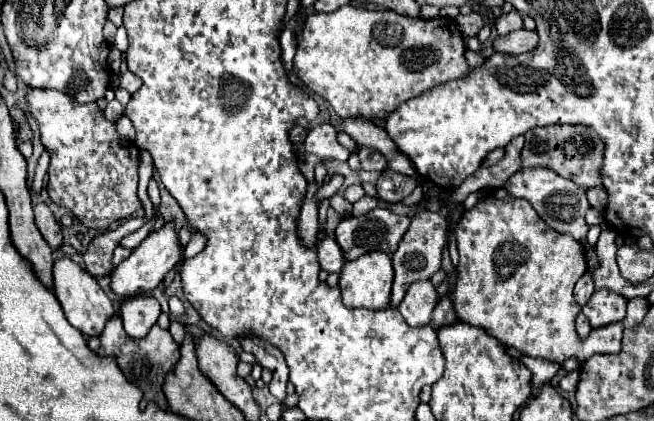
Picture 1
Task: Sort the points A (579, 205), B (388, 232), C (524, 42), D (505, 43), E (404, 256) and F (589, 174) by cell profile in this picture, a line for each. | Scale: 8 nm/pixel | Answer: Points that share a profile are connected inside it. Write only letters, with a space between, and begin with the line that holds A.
A
B
C D
E
F

